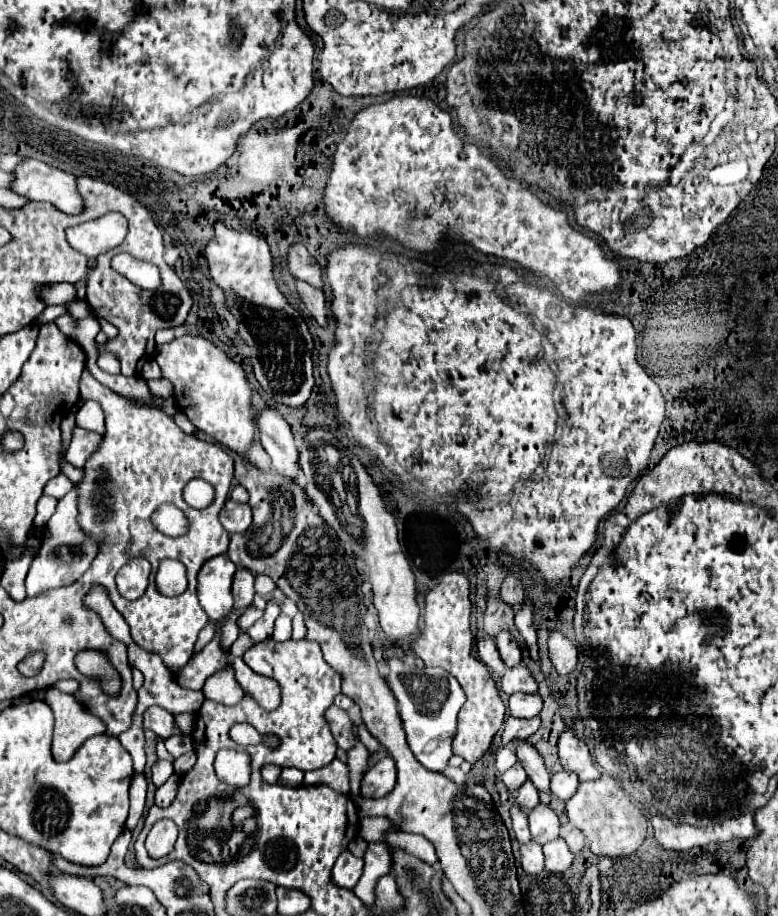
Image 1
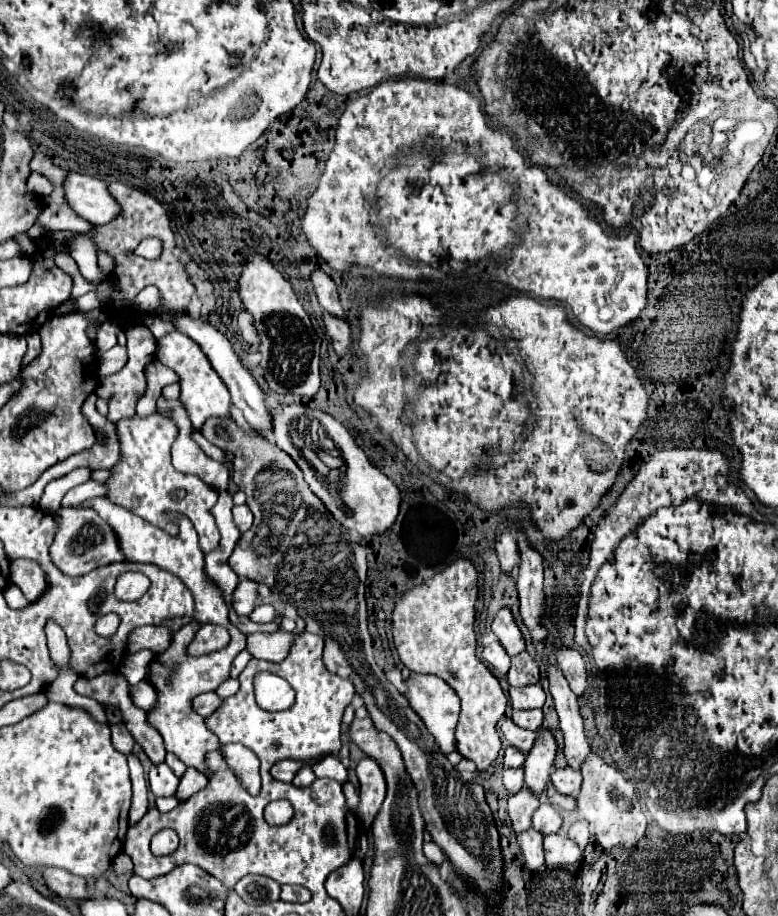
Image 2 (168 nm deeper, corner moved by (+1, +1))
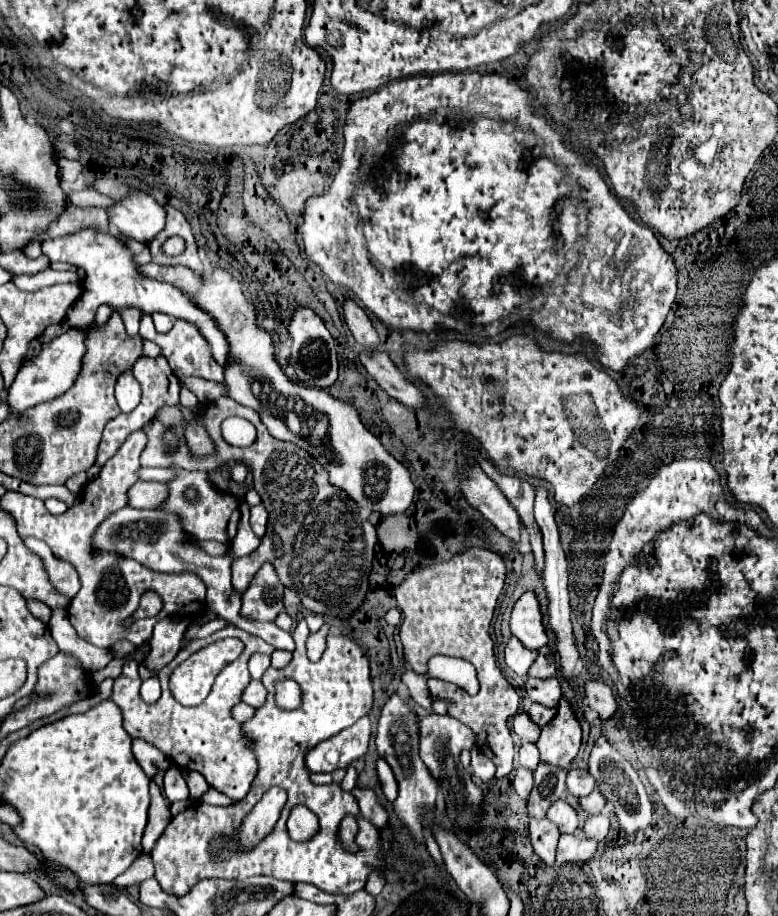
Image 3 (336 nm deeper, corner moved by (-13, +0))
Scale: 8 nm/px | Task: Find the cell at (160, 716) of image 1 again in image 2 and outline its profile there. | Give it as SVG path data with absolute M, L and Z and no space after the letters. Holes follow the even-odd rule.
M140 681L136 687L130 687L130 695L132 695L134 705L144 709L144 711L150 711L150 707L154 707L156 691L154 691L154 687L150 683Z

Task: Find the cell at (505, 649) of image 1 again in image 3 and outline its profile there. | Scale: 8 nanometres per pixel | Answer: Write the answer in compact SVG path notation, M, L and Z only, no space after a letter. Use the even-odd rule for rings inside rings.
M524 592L520 600L512 608L510 618L512 634L528 648L542 648L548 644L548 634L542 624L542 610L540 602L534 592Z

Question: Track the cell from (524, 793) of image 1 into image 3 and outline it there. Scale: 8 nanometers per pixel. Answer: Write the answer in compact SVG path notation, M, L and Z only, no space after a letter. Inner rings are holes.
M566 698L558 704L558 714L552 722L542 728L542 734L536 742L540 756L544 762L550 762L560 768L568 768L570 762L576 758L580 748L582 728L580 722Z

